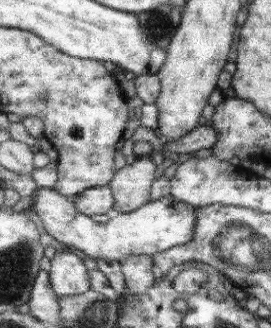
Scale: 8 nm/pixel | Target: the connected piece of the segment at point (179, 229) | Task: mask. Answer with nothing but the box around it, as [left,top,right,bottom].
[33,186,199,262]

